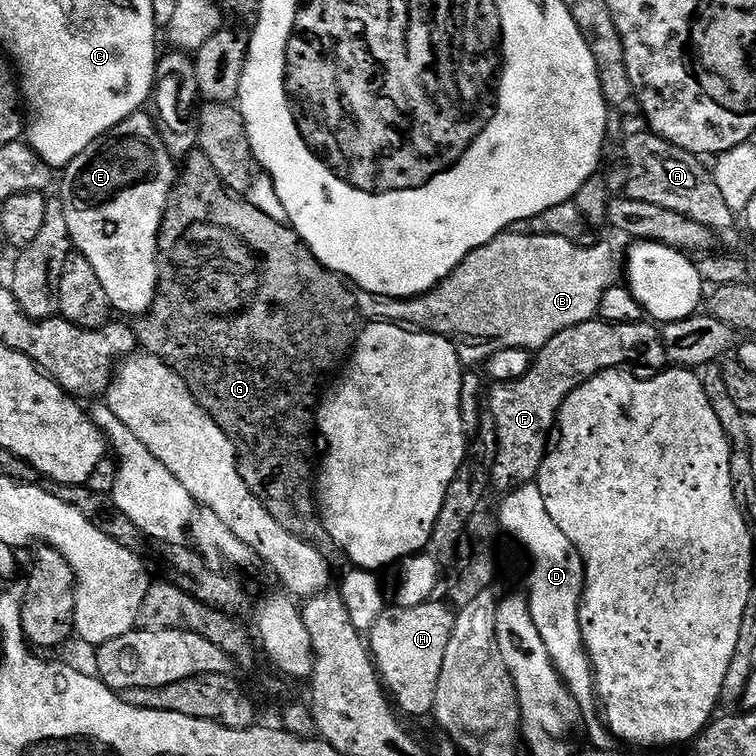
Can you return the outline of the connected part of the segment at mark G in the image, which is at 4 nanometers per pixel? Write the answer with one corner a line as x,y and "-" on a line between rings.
199,150
188,153
182,164
182,179
168,198
168,208
164,211
164,221
160,227
159,257
160,281
156,287
152,308
146,316
139,317
134,324
137,345
151,355
160,357
164,364
170,365
180,375
182,382
186,382
192,397
207,410
210,418
214,418
216,425
232,439
242,482
246,482
246,486
255,494
258,502
266,506
274,522
278,522
278,526
290,530
290,534
302,538
310,546
317,548
326,558
332,558
332,555
337,555
338,549
330,538
326,526
320,521
320,509
314,491
314,477
318,472
316,410
322,389
329,383
328,375
332,371
335,373
351,357
356,340
361,334
362,304
359,299
356,301
357,293
336,273
322,266
322,262
318,262
318,258
308,248
308,243
292,227
274,222
274,219
262,214
262,211
256,209
247,199
233,194
224,185
222,178
218,178
218,170
210,166
210,158
206,158
206,154

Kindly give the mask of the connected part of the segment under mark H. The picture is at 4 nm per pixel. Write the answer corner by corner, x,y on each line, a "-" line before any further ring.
434,603
409,608
385,607
370,631
370,651
376,671
395,707
405,717
424,716
427,712
429,715
436,707
438,674
442,674
446,646
456,625
456,612
447,603

